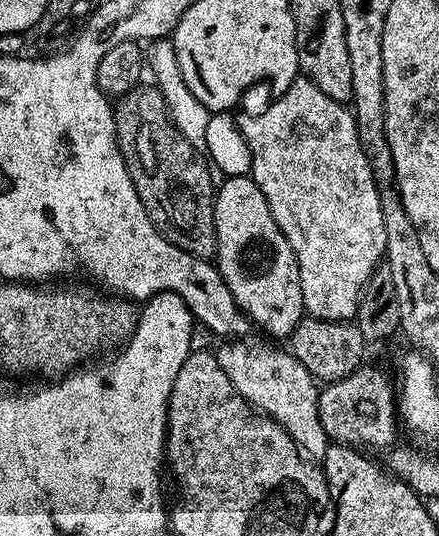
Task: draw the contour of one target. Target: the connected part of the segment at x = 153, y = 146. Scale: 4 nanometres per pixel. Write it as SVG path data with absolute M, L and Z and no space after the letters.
M140 84L129 90L114 106L116 143L120 146L120 154L130 172L130 180L142 200L142 208L146 208L150 220L165 241L182 248L187 254L193 254L195 258L211 259L216 253L216 225L212 215L213 171L210 169L205 155L192 146L190 140L186 140L186 136L182 136L173 114L168 111L168 105L162 92L156 89L155 85L144 85Z

